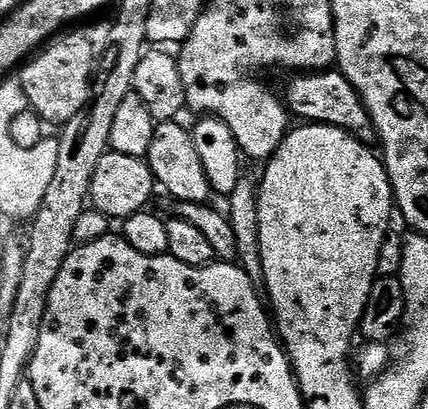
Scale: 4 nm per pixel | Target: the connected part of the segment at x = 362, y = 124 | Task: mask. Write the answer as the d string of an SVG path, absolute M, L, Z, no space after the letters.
M337 69L312 73L297 73L292 76L289 88L283 91L283 102L298 120L309 123L325 123L356 135L363 143L372 144L375 139L373 121L365 109L360 93L349 84L348 79Z

